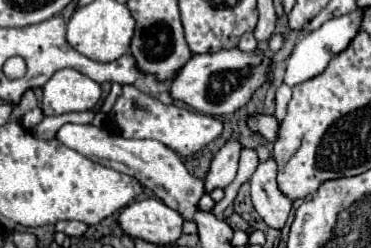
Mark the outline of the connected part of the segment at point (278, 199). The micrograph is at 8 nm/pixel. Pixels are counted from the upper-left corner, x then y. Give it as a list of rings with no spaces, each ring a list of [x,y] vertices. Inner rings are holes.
[[[275,159],[259,163],[257,171],[251,177],[251,201],[255,211],[269,227],[283,229],[291,213],[291,199],[279,191],[275,177],[277,177]]]

